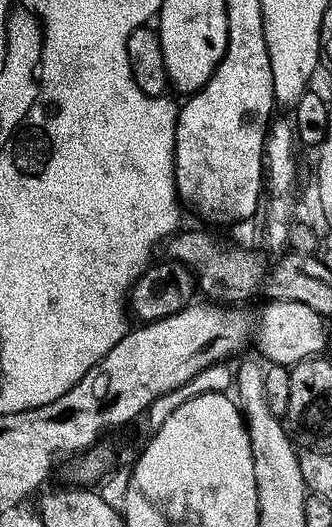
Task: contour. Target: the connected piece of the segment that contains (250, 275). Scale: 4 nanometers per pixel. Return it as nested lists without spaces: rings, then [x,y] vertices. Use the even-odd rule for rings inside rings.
[[[206,231],[179,232],[164,247],[167,258],[188,268],[196,280],[203,298],[219,301],[224,305],[244,305],[247,299],[256,295],[256,290],[264,283],[264,259],[256,251],[227,251],[219,241]]]

